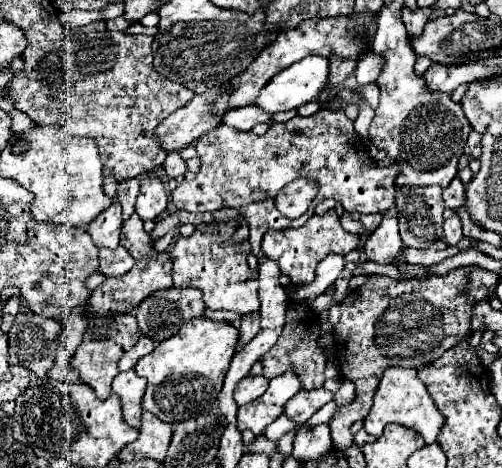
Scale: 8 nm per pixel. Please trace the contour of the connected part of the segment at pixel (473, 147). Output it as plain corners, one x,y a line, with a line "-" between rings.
472,131
470,133
470,137
468,137
468,143
466,143
466,149
464,149
464,153
462,153
462,157
460,157
460,163
458,163
458,169
464,169
472,159
480,159
480,155
482,155
482,145
480,145
480,133
476,133
476,131

